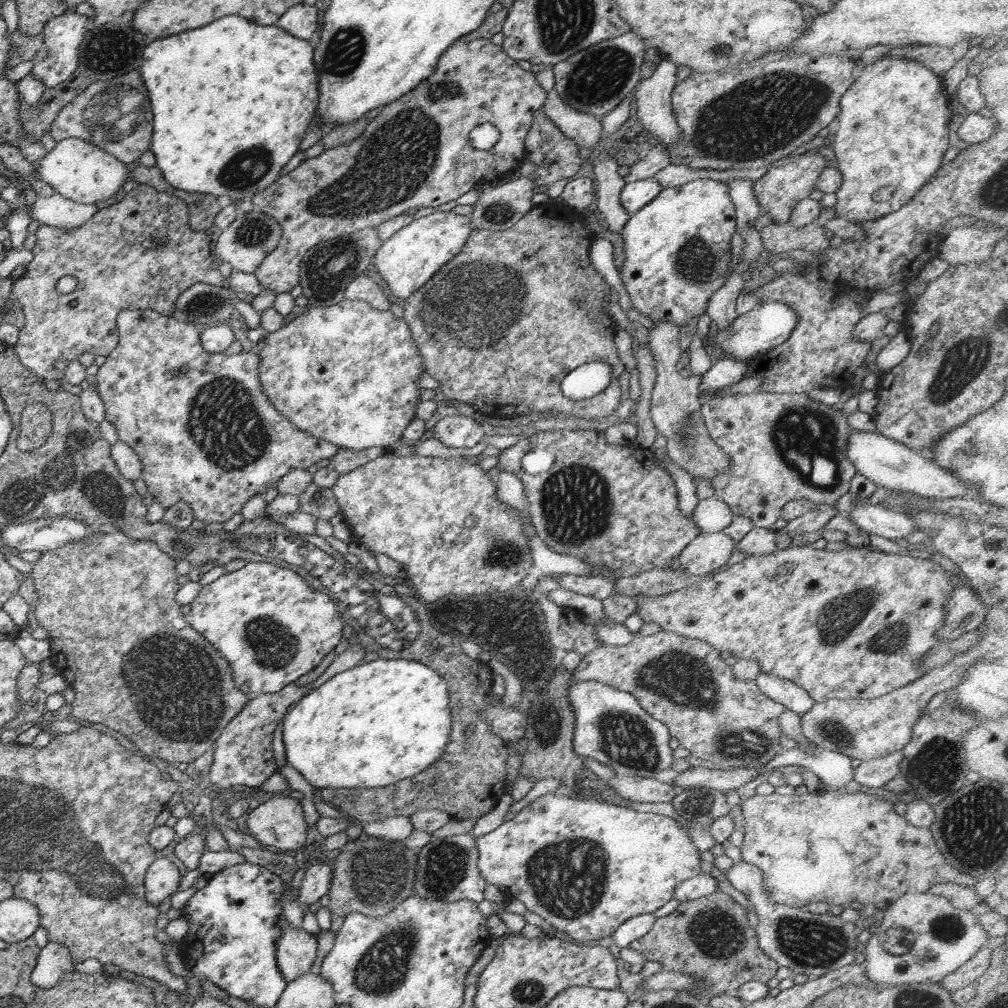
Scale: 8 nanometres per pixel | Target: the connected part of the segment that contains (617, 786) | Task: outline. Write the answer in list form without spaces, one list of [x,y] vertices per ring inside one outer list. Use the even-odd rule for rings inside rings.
[[[618,775],[606,781],[618,794],[635,802],[671,802],[676,796],[675,786],[668,786],[655,777]]]

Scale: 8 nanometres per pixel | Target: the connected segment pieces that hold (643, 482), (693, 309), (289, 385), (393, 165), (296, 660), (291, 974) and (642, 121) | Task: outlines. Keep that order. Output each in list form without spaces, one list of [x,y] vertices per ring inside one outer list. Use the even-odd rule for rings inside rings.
[[[591,429],[577,431],[553,430],[552,432],[546,431],[527,439],[521,439],[514,446],[507,448],[504,452],[500,452],[500,454],[502,454],[502,458],[500,458],[500,463],[495,468],[516,473],[522,479],[525,495],[529,500],[528,514],[531,516],[536,536],[538,536],[541,542],[549,546],[549,549],[553,551],[578,555],[579,559],[587,563],[606,564],[610,570],[614,570],[619,575],[619,578],[620,575],[622,577],[640,575],[641,572],[650,569],[664,568],[671,565],[673,560],[678,558],[682,550],[688,546],[688,543],[694,540],[694,537],[698,536],[701,532],[695,522],[682,515],[682,511],[678,508],[677,488],[675,487],[674,479],[654,462],[655,458],[652,449],[645,449],[637,444],[626,447],[615,447],[605,441],[602,432]],[[532,446],[544,446],[546,450],[552,450],[554,464],[552,464],[550,470],[546,470],[542,474],[528,474],[522,466],[518,466],[518,462],[520,462],[522,456],[521,452],[532,450]]]
[[[696,179],[688,181],[686,184],[663,188],[646,206],[644,206],[644,208],[641,208],[638,212],[631,215],[628,222],[623,226],[621,235],[624,240],[626,261],[624,262],[622,269],[618,269],[620,274],[620,285],[617,287],[623,295],[623,301],[629,306],[637,308],[640,314],[650,318],[652,321],[656,321],[657,323],[663,323],[664,321],[676,323],[678,328],[692,316],[701,316],[702,312],[704,313],[704,310],[707,308],[707,302],[710,296],[712,296],[712,293],[724,285],[728,279],[724,277],[724,275],[727,272],[732,274],[733,269],[732,266],[730,268],[730,265],[735,259],[729,251],[729,246],[731,238],[736,232],[737,216],[735,204],[732,202],[732,197],[730,196],[730,185],[728,183],[712,179]]]
[[[346,298],[337,304],[332,304],[332,306],[308,305],[304,313],[288,320],[278,330],[268,332],[257,353],[259,356],[258,372],[263,389],[276,410],[281,412],[295,427],[310,433],[317,439],[335,444],[340,449],[364,450],[364,448],[370,448],[370,446],[388,447],[393,445],[396,440],[403,438],[402,432],[416,418],[416,408],[421,402],[420,394],[422,394],[423,389],[418,382],[420,382],[420,376],[427,374],[427,368],[407,320],[404,317],[396,318],[389,307],[380,310],[374,308],[368,301]],[[340,356],[342,356],[346,396],[340,394]]]
[[[486,39],[473,40],[472,42],[466,42],[464,40],[458,40],[452,48],[446,49],[442,55],[440,55],[439,61],[437,62],[434,72],[424,80],[420,81],[411,91],[403,94],[400,98],[394,100],[384,108],[380,110],[378,114],[372,120],[369,120],[366,130],[356,138],[352,140],[352,144],[340,144],[336,148],[324,150],[323,153],[317,157],[307,158],[303,161],[300,166],[294,168],[294,170],[288,172],[286,175],[281,176],[274,184],[271,184],[268,188],[263,189],[262,192],[256,193],[252,202],[255,208],[264,211],[268,216],[271,216],[281,228],[281,237],[276,245],[276,248],[264,258],[260,263],[260,266],[255,270],[254,274],[259,280],[260,287],[270,288],[277,294],[288,293],[299,284],[300,280],[300,269],[302,257],[319,242],[326,241],[334,238],[334,236],[347,235],[356,230],[364,230],[365,228],[377,228],[383,222],[393,219],[398,215],[408,213],[409,215],[413,212],[418,211],[421,208],[436,208],[444,202],[450,200],[456,200],[460,196],[464,196],[466,192],[477,188],[478,186],[486,182],[496,182],[508,174],[508,172],[514,172],[520,168],[522,162],[525,160],[525,138],[531,129],[533,118],[532,115],[538,109],[542,108],[544,101],[546,100],[547,92],[542,86],[536,81],[536,77],[531,74],[530,71],[522,69],[517,61],[510,58],[501,46],[494,45],[492,41]],[[484,122],[490,122],[497,126],[499,130],[499,139],[492,148],[488,150],[478,150],[470,144],[470,132],[484,124]]]
[[[249,562],[239,570],[225,573],[215,582],[203,586],[196,600],[190,605],[192,612],[190,612],[190,615],[187,615],[187,619],[192,625],[193,630],[200,633],[214,648],[216,648],[222,658],[230,665],[230,668],[233,670],[233,681],[236,688],[239,688],[244,694],[252,697],[262,693],[277,693],[286,685],[295,683],[298,678],[314,670],[314,668],[325,659],[325,656],[332,653],[336,646],[340,644],[340,640],[342,640],[343,620],[332,600],[334,600],[334,598],[328,598],[326,594],[312,588],[306,579],[298,575],[295,571],[290,570],[290,568],[283,568],[282,566],[277,566],[276,564],[268,562]]]
[[[289,924],[283,928],[277,939],[277,963],[287,984],[310,972],[317,946],[316,938],[304,929],[294,930]]]
[[[665,58],[661,59],[656,66],[650,64],[648,68],[650,68],[650,74],[646,76],[648,79],[641,82],[633,96],[636,101],[639,126],[649,131],[650,134],[657,136],[662,144],[675,145],[680,138],[680,130],[678,130],[678,124],[676,124],[676,118],[674,118],[671,94],[678,82],[675,75],[677,65],[672,60]]]

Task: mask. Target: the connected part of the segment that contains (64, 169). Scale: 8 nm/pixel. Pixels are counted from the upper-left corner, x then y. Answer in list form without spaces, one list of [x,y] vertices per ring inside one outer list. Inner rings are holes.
[[[70,137],[60,141],[54,150],[46,152],[45,158],[36,164],[36,178],[49,184],[58,195],[85,205],[94,205],[116,196],[123,187],[127,189],[132,166],[118,160],[112,153],[98,148],[85,140]]]

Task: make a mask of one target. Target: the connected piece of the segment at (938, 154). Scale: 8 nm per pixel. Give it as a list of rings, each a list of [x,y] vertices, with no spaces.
[[[884,57],[868,67],[860,65],[859,69],[861,76],[841,98],[841,113],[832,135],[836,167],[843,180],[835,192],[837,200],[833,207],[836,216],[854,224],[896,212],[937,175],[950,147],[950,123],[954,116],[942,77],[918,61]]]

